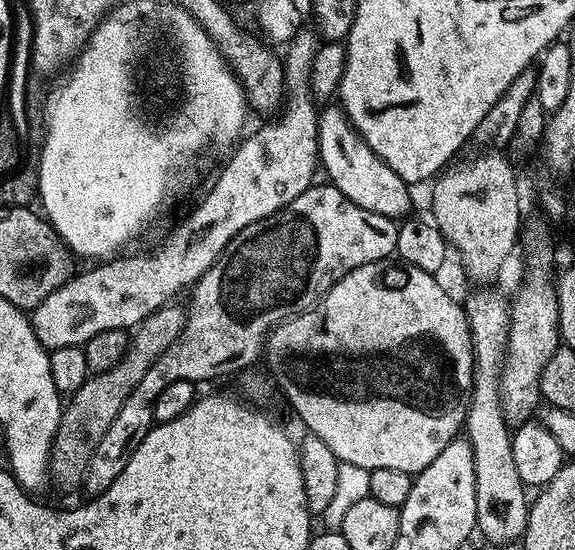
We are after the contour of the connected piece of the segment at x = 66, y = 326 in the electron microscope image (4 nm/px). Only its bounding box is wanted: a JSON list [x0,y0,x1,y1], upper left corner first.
[31,29,319,351]

